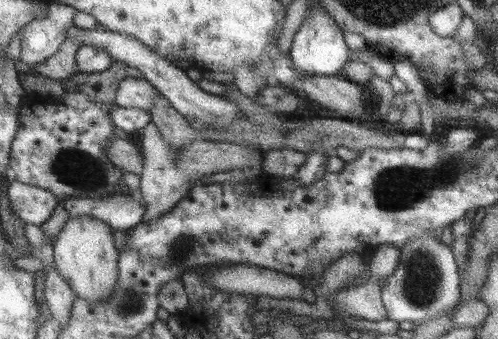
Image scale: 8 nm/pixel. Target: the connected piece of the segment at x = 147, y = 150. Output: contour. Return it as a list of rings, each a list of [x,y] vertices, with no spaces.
[[[150,122],[142,129],[142,155],[144,157],[143,174],[141,177],[140,194],[145,207],[141,223],[158,219],[168,209],[172,209],[183,197],[188,195],[196,180],[204,175],[225,172],[231,169],[260,168],[265,153],[255,151],[237,143],[212,142],[212,140],[196,139],[174,150],[161,137],[158,127]]]

